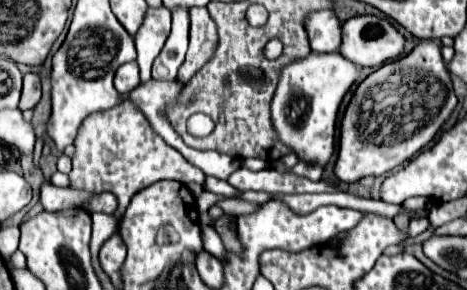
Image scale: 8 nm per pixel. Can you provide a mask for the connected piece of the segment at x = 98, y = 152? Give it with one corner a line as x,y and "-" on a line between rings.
129,102
105,112
93,112
93,116
85,118
73,146
73,170
69,174
71,188
89,192
113,192
119,200
119,208
115,212
117,220
123,216
131,196
153,182
177,180
183,184
203,184
205,180
205,174
197,166
189,164
175,148
165,144
165,140
151,130
147,118

